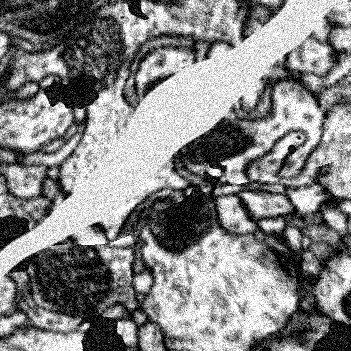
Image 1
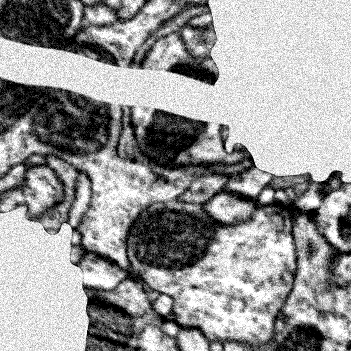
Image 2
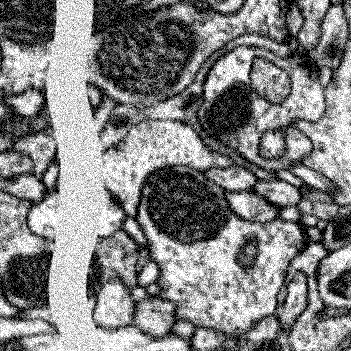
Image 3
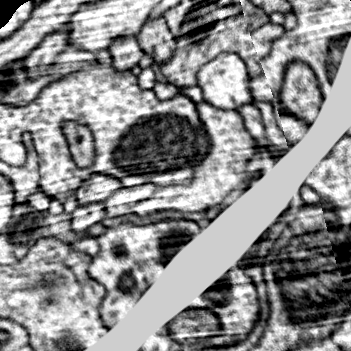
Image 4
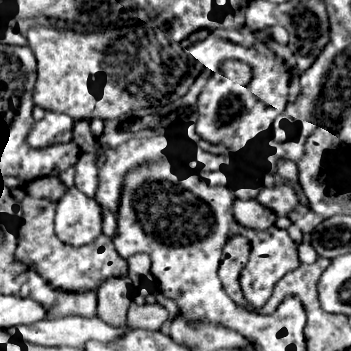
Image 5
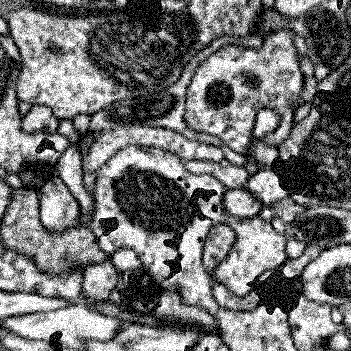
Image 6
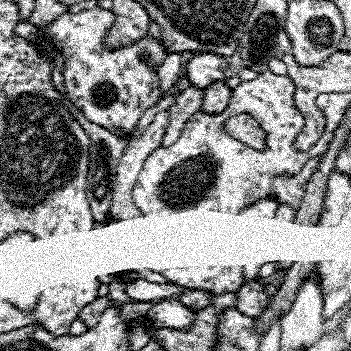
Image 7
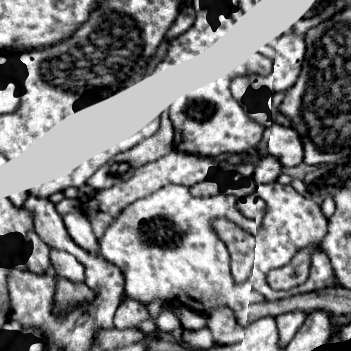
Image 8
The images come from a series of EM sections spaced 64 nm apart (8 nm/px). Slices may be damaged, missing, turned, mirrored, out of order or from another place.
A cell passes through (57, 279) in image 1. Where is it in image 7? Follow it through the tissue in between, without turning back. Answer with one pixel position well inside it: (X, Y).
(187, 350)

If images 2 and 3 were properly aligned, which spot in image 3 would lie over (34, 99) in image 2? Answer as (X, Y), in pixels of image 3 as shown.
(108, 29)

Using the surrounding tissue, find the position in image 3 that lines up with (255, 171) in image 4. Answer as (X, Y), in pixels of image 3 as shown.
(117, 128)

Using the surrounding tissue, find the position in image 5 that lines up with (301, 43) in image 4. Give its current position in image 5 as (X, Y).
(10, 161)

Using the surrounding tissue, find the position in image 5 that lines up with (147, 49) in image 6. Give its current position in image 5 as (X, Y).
(163, 58)

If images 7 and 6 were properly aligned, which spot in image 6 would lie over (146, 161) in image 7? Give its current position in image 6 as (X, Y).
(165, 150)

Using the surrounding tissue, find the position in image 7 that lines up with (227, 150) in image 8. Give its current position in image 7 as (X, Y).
(153, 91)

